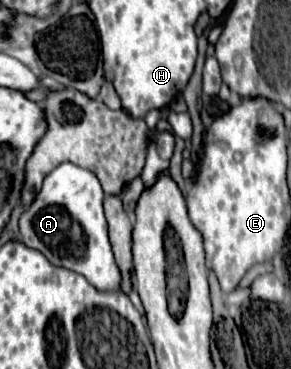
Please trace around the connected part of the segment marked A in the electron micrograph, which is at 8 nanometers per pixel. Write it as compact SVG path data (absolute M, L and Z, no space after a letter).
M64 162L44 178L34 202L20 216L18 228L22 244L42 252L54 266L82 274L100 292L112 292L120 290L122 276L108 240L102 200L104 192L98 178L86 168Z

